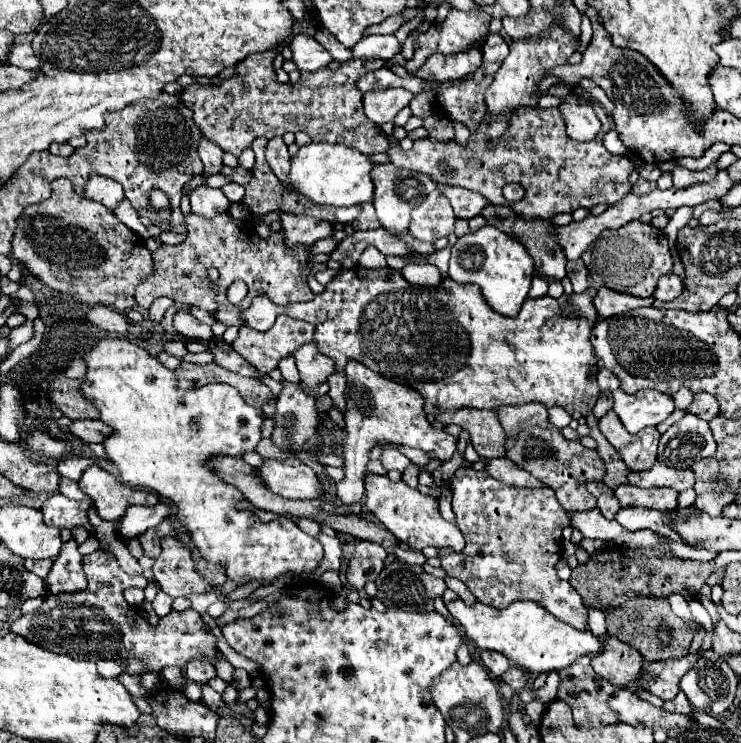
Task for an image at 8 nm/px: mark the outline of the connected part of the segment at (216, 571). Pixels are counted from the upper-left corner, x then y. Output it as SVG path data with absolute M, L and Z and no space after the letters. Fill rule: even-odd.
M198 558L196 568L198 568L198 572L200 572L206 580L210 580L210 582L216 584L216 586L220 586L220 584L224 584L224 582L228 580L228 578L226 578L226 570L224 570L224 566L220 566L220 564L212 564L212 562L204 560L204 558Z

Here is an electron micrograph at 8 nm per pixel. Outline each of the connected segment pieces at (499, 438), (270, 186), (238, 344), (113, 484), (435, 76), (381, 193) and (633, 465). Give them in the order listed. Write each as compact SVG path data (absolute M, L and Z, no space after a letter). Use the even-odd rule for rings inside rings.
M460 408L460 412L442 412L436 416L442 424L458 424L472 436L472 446L482 458L504 458L506 456L506 432L500 426L496 412L480 412L472 408Z
M256 138L254 140L254 154L256 154L256 164L252 170L252 180L246 186L246 196L244 204L252 214L264 216L272 210L280 212L290 212L290 214L308 214L308 210L314 206L306 196L286 188L270 170L264 150L266 150L268 140Z
M284 316L284 318L278 318L276 324L268 332L256 332L256 330L242 326L240 332L238 332L238 338L232 342L232 348L238 350L238 354L242 354L262 374L268 374L278 366L278 362L282 358L286 358L288 354L292 354L296 348L304 346L306 342L312 342L314 332L316 332L316 328L312 324Z
M90 466L78 486L94 502L98 516L112 522L120 520L128 506L156 506L160 502L156 492L126 486L100 466Z
M480 50L464 52L464 56L434 54L426 60L424 66L420 66L416 72L410 72L410 74L416 74L422 80L448 82L448 80L458 80L458 78L464 78L464 76L472 74L480 64L482 64Z
M390 162L388 164L376 164L372 168L372 180L376 186L374 208L378 214L378 220L392 234L406 232L410 226L410 212L416 206L420 206L432 190L436 190L436 182L432 180L432 176L422 174L422 172L412 172L412 170L400 170Z
M612 410L598 422L598 428L630 470L650 470L656 462L656 446L660 440L660 432L656 428L644 428L640 434L632 436L620 420L616 420Z

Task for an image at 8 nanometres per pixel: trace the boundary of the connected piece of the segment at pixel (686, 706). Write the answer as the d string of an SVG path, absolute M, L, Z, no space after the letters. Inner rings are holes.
M678 692L674 700L664 702L662 706L666 712L678 712L678 714L690 714L692 712L692 705L689 700L684 700L684 692Z

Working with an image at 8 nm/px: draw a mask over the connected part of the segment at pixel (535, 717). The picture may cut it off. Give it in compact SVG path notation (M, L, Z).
M534 700L534 702L530 702L530 704L526 704L524 706L524 710L526 710L526 714L532 718L532 724L540 724L540 720L542 720L542 712L544 712L544 708L546 708L546 704L542 702L542 700Z

